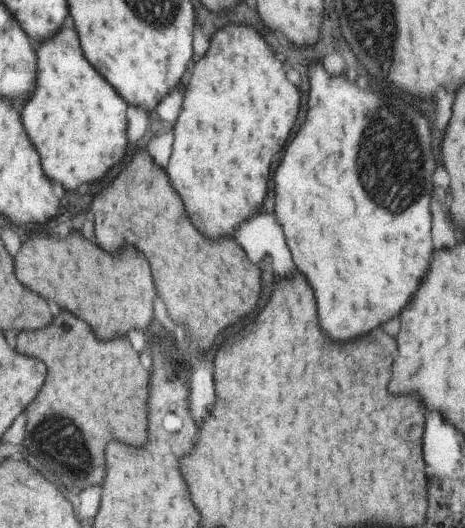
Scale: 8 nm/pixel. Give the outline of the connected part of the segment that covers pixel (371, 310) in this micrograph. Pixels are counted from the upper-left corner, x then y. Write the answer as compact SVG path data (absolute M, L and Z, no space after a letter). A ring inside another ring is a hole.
M312 64L310 68L310 100L308 100L308 112L306 112L306 122L302 128L296 132L294 140L290 142L290 148L286 148L286 156L282 158L282 164L278 166L278 176L274 176L274 194L276 194L276 220L282 224L282 232L286 236L286 244L292 252L294 264L300 274L318 288L318 312L322 312L320 328L326 328L326 334L332 340L350 340L362 334L368 334L370 330L382 326L390 318L398 316L402 308L412 300L416 294L422 278L428 272L430 258L432 258L432 238L430 238L430 228L432 228L432 214L430 214L430 196L432 196L432 174L436 168L434 156L432 156L432 132L430 124L420 114L416 108L390 108L390 106L406 106L396 94L388 90L388 94L372 92L372 90L358 90L356 84L348 82L344 76L340 78L330 78L324 70L322 64ZM372 108L386 108L386 110L376 110L380 116L372 116Z

